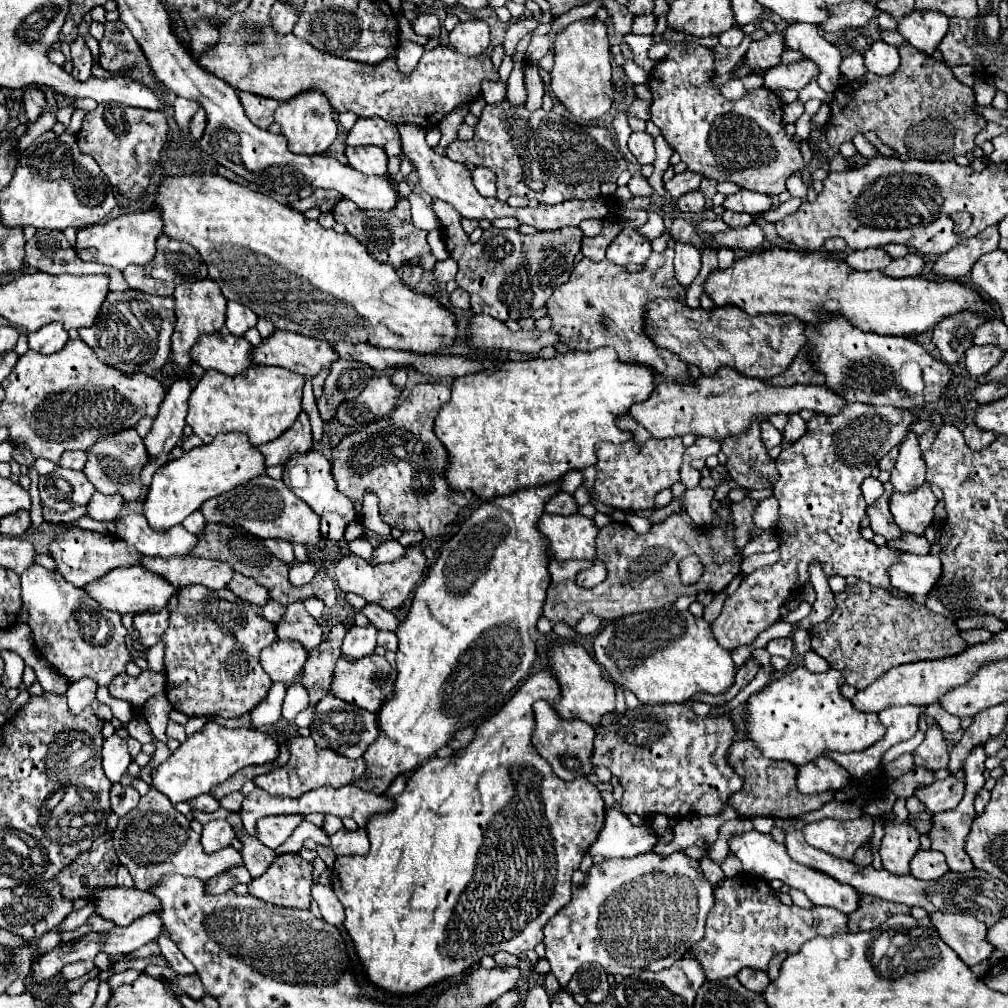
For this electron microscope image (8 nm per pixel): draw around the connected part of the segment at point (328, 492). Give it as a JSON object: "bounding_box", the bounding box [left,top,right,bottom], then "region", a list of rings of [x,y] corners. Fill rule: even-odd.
{"bounding_box":[283,452,357,542],"region":[[[307,452],[307,454],[293,454],[283,468],[283,482],[285,486],[297,496],[301,498],[319,518],[321,518],[321,534],[327,540],[339,542],[343,538],[343,530],[349,522],[353,522],[357,518],[355,506],[343,496],[339,494],[339,490],[335,488],[335,480],[331,476],[331,464],[329,460],[319,454],[319,452]]]}

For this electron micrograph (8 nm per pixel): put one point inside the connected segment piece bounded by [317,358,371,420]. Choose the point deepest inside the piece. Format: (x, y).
(347, 378)

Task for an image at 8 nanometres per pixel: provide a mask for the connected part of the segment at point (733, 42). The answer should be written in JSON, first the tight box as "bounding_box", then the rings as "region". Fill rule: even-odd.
{"bounding_box":[719,26,745,48],"region":[[[733,26],[731,30],[723,32],[723,36],[719,36],[719,42],[721,42],[723,46],[727,46],[727,48],[735,48],[735,46],[739,46],[739,44],[743,42],[743,38],[745,38],[745,32],[743,32],[741,28]]]}

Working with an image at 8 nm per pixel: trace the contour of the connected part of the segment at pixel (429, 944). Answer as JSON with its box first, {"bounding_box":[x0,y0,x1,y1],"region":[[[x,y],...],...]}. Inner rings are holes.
{"bounding_box":[331,666,605,994],"region":[[[543,666],[539,672],[529,676],[521,688],[513,694],[513,698],[501,708],[495,716],[485,720],[477,730],[475,738],[467,748],[455,750],[449,758],[433,756],[427,764],[419,766],[407,778],[407,786],[401,796],[393,800],[395,808],[391,812],[375,814],[367,820],[367,834],[369,834],[369,854],[363,856],[337,856],[337,862],[331,872],[331,886],[345,908],[345,928],[355,942],[357,956],[361,958],[369,980],[383,990],[395,994],[415,994],[435,982],[445,980],[447,976],[457,976],[467,968],[479,964],[483,956],[493,956],[499,950],[505,950],[515,956],[523,956],[527,950],[533,950],[543,940],[543,926],[551,916],[555,916],[569,900],[571,900],[571,874],[579,868],[581,858],[587,854],[589,846],[597,840],[603,824],[605,824],[605,802],[601,792],[591,782],[561,782],[551,766],[535,752],[531,744],[531,736],[535,730],[535,714],[533,702],[545,700],[555,706],[561,698],[559,680],[551,672],[551,668]]]}

